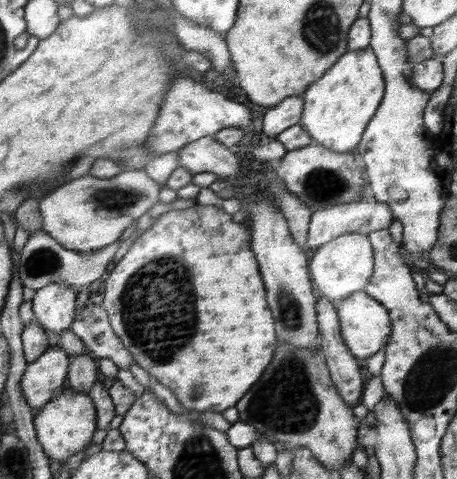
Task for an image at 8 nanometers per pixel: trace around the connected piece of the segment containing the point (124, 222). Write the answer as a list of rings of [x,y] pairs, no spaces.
[[[125,170],[113,179],[95,176],[79,178],[63,188],[57,188],[57,192],[51,192],[41,200],[41,212],[45,220],[43,231],[52,234],[68,250],[83,255],[96,254],[121,240],[125,230],[129,230],[141,216],[146,218],[147,212],[161,202],[159,194],[163,187],[146,170]]]

